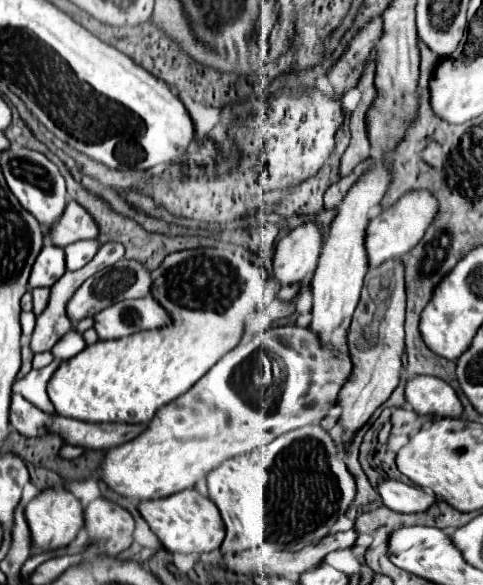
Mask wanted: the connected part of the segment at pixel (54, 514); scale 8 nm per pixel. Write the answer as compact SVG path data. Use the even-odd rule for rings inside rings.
M44 490L44 492L40 492L24 508L24 516L26 516L28 528L30 528L30 540L32 540L34 552L50 552L50 550L58 550L58 548L68 546L76 538L80 528L84 526L82 506L76 500L76 496L68 490L62 490L62 492Z

